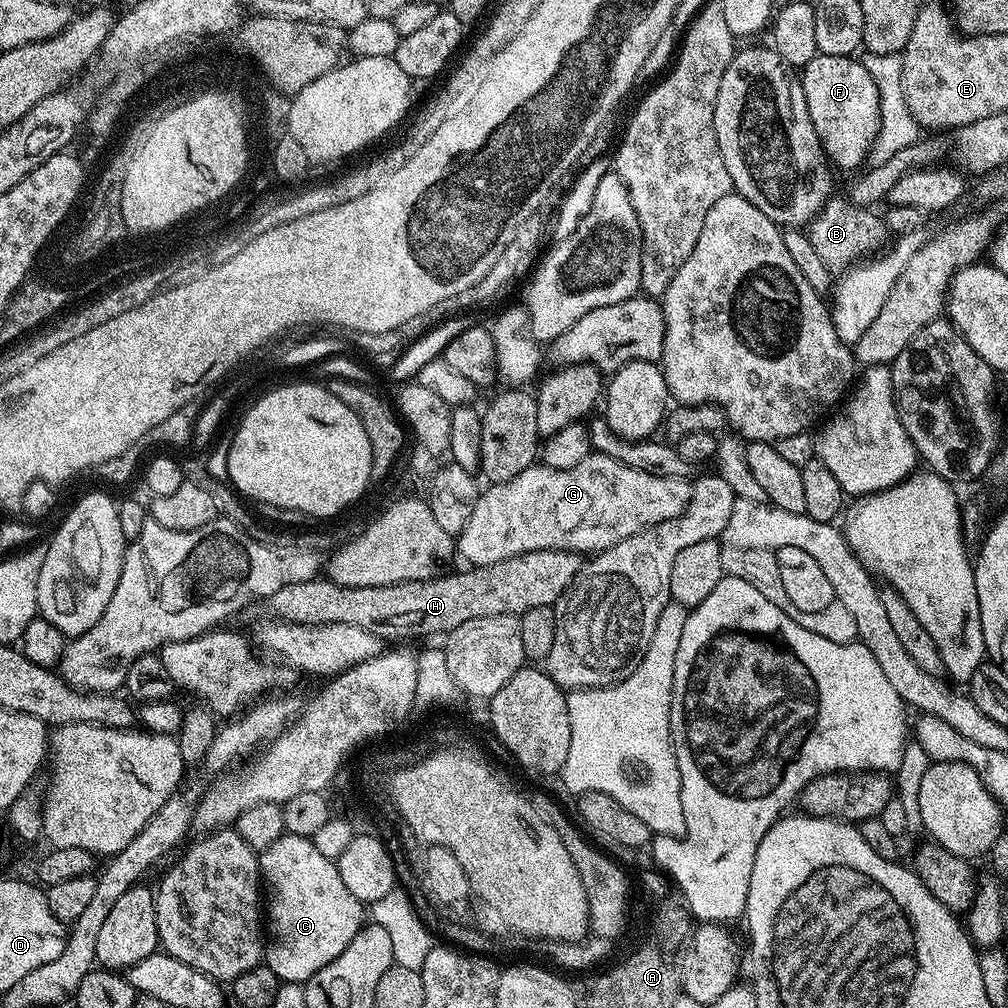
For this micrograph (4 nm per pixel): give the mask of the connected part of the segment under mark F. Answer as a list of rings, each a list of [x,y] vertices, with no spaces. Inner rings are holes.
[[[815,55],[802,68],[804,97],[824,154],[837,169],[856,168],[873,151],[880,125],[878,86],[859,59]]]

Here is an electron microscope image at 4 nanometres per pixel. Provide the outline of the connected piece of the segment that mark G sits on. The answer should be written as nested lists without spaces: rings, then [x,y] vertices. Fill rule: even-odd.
[[[595,450],[578,466],[552,469],[537,462],[510,482],[487,487],[481,491],[474,514],[455,537],[459,559],[461,556],[465,565],[478,568],[534,550],[604,552],[655,524],[678,518],[688,509],[694,491],[685,477],[646,474]]]

